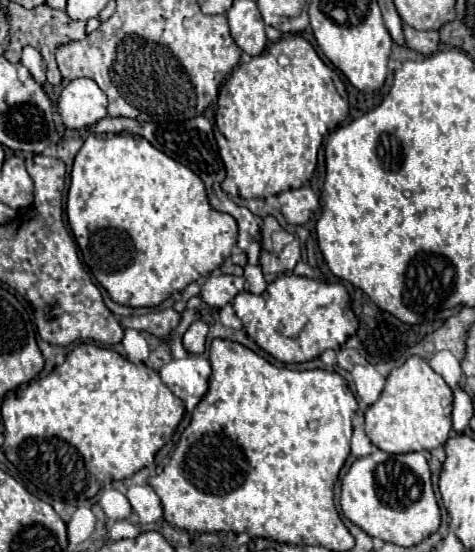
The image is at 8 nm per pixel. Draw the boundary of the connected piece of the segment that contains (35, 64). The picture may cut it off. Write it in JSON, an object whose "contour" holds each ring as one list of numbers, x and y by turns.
{"contour":[[24,47,22,49,22,65,30,71,32,79,38,85,46,85,46,73,42,71,42,57,34,47]]}

